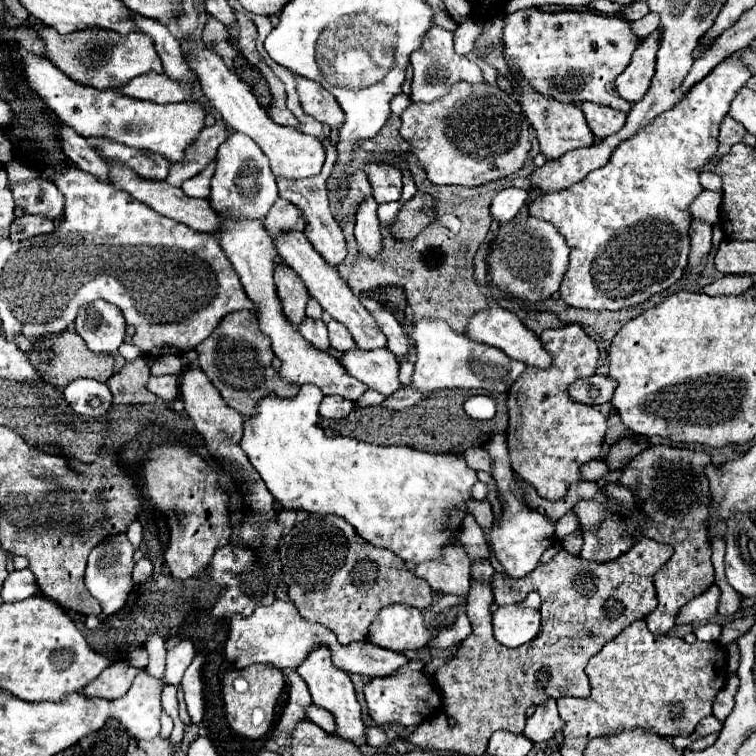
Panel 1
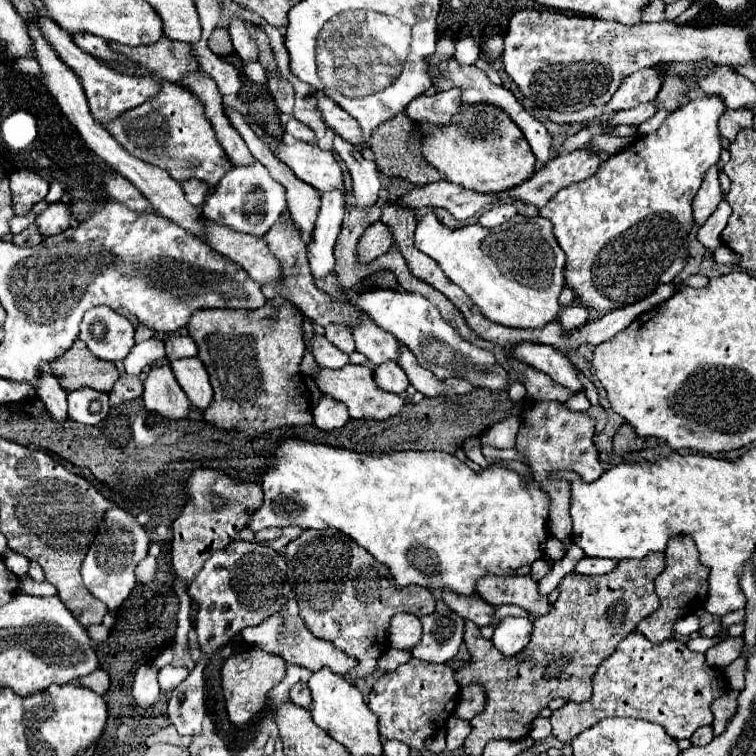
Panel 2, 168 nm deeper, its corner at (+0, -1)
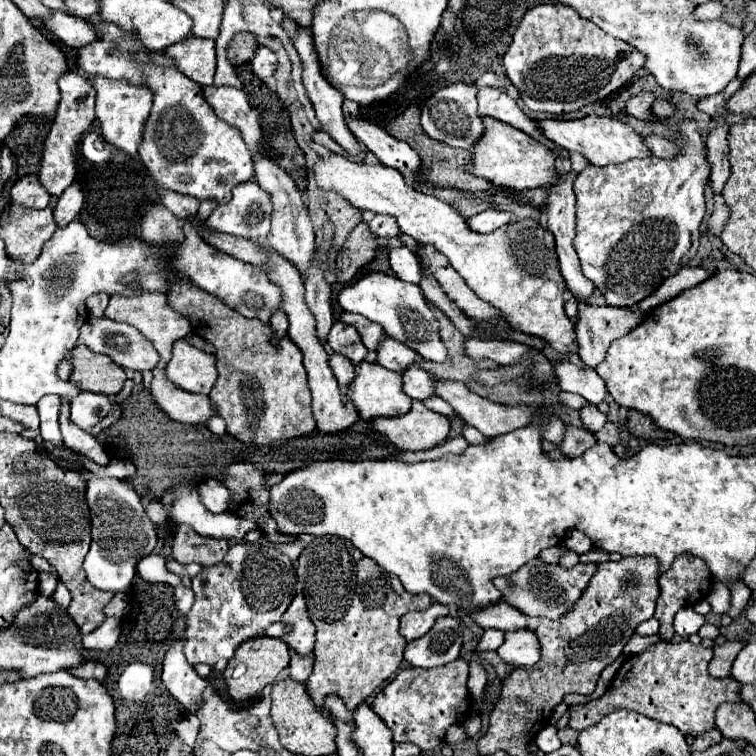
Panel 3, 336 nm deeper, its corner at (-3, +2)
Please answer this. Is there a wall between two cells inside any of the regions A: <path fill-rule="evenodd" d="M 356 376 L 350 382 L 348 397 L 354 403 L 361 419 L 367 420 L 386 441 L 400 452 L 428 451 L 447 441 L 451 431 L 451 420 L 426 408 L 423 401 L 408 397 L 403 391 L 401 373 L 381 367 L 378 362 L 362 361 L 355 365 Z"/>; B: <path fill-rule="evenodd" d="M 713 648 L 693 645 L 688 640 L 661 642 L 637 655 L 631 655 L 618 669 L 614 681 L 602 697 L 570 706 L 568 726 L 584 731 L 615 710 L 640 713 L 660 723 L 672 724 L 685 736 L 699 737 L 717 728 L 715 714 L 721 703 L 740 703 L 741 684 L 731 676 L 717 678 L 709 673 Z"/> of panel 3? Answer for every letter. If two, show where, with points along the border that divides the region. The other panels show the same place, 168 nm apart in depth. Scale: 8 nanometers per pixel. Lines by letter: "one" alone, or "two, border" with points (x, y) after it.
A: two, border (413, 400), (409, 410), (404, 414), (389, 417), (376, 416), (367, 420)
B: one

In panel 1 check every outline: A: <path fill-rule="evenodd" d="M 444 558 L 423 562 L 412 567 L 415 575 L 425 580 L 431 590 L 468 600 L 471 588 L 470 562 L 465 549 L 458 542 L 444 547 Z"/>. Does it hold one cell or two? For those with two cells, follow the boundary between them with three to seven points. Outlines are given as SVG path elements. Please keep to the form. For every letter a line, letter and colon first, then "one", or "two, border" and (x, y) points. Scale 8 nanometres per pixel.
A: one

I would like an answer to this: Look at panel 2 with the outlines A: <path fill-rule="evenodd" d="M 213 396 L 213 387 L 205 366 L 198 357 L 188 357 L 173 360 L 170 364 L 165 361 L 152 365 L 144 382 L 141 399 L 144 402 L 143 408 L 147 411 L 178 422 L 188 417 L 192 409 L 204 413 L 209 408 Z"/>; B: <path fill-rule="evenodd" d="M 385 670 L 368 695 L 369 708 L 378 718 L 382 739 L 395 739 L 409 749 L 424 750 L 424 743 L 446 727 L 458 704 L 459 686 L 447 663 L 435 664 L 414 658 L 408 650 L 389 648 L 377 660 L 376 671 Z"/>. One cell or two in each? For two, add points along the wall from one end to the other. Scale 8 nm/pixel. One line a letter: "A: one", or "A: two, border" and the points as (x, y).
A: two, border (169, 364), (172, 374), (192, 408)
B: two, border (411, 656), (395, 669), (385, 672)

